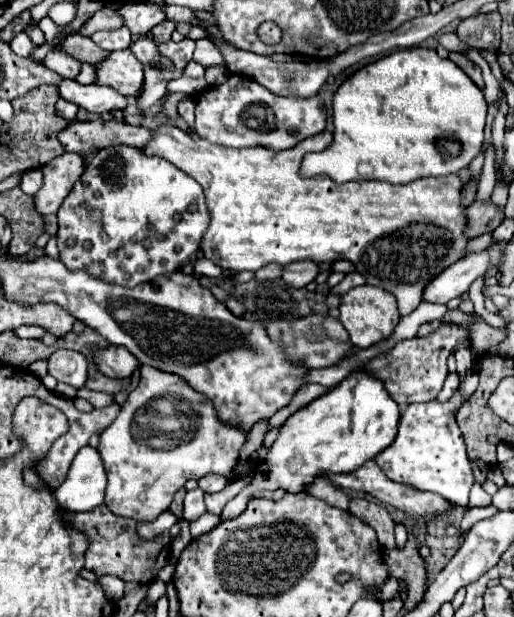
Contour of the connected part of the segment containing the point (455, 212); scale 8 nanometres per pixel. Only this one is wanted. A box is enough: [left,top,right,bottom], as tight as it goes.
[143,124,469,316]

